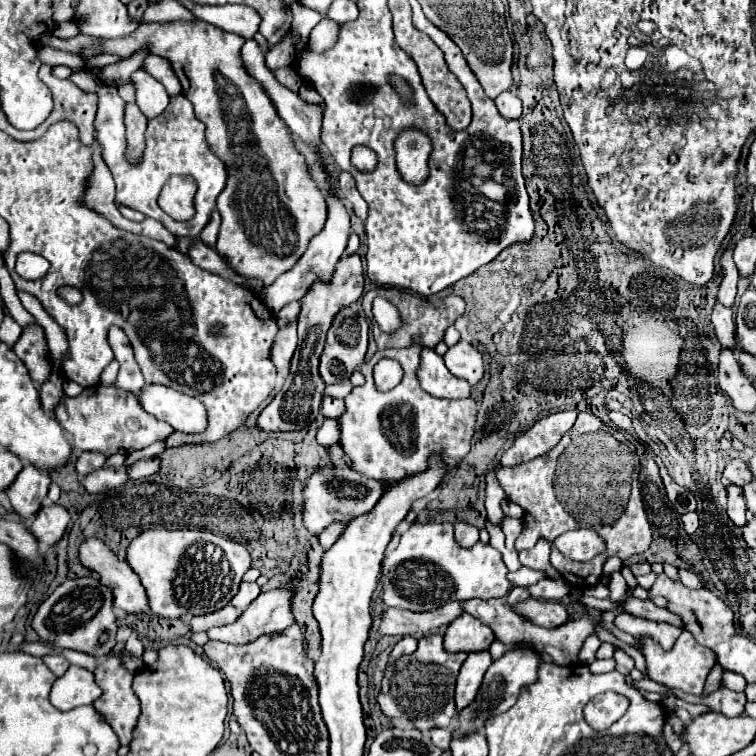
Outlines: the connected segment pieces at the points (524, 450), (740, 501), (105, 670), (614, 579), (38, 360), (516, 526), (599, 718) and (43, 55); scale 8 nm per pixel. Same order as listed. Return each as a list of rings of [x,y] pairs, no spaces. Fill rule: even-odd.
[[[557,412],[537,420],[531,428],[515,438],[513,446],[501,456],[501,464],[511,466],[547,454],[553,446],[557,446],[563,434],[571,430],[571,426],[575,424],[575,416],[575,412]]]
[[[729,486],[727,498],[729,498],[729,506],[727,506],[729,520],[735,526],[743,528],[747,524],[747,506],[745,506],[745,498],[743,498],[743,490],[739,486]]]
[[[109,656],[107,660],[99,662],[95,680],[103,690],[103,696],[93,706],[103,712],[107,722],[111,722],[111,728],[119,736],[121,744],[129,744],[141,712],[139,698],[131,688],[133,674],[123,668],[117,656]]]
[[[615,572],[615,574],[611,576],[609,590],[611,590],[611,600],[613,600],[613,602],[617,602],[617,600],[627,592],[627,584],[625,584],[621,572]]]
[[[41,326],[33,328],[31,332],[23,332],[21,338],[17,340],[17,344],[13,346],[13,352],[25,362],[33,380],[37,380],[41,384],[49,378],[51,362],[47,360],[49,358],[47,356],[47,342],[45,342]]]
[[[505,516],[503,522],[501,522],[501,530],[503,530],[505,536],[507,536],[505,546],[507,546],[509,550],[515,550],[513,542],[515,542],[515,538],[521,534],[521,530],[523,530],[523,520],[521,520],[521,518],[509,518],[509,516]]]
[[[615,692],[595,696],[584,708],[584,717],[594,730],[605,730],[627,712],[629,700]]]
[[[43,46],[41,52],[39,52],[39,58],[41,58],[41,62],[53,64],[53,66],[59,66],[59,64],[69,66],[73,72],[81,72],[81,70],[85,70],[85,62],[81,60],[81,56],[71,54],[71,52],[65,52],[65,50],[51,48],[51,46]]]

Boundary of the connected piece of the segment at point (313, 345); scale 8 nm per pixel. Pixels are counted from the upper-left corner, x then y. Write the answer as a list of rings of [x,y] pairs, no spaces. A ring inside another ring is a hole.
[[[353,254],[353,256],[339,260],[331,284],[317,282],[307,292],[307,296],[303,296],[301,314],[299,314],[299,344],[297,344],[297,350],[295,350],[291,366],[289,366],[289,376],[285,380],[283,388],[275,394],[275,398],[259,414],[259,420],[257,420],[259,428],[271,430],[271,432],[303,430],[309,426],[311,420],[317,418],[317,412],[319,412],[321,400],[323,400],[323,390],[325,390],[325,382],[321,380],[321,374],[319,374],[319,358],[321,358],[321,352],[325,346],[325,334],[331,326],[335,312],[339,312],[341,308],[359,300],[361,294],[363,294],[361,258],[357,254]]]

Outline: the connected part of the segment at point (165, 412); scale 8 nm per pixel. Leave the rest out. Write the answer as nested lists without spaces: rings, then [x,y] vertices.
[[[147,384],[137,394],[137,400],[145,412],[169,422],[177,432],[203,432],[203,428],[207,428],[203,404],[169,386]]]

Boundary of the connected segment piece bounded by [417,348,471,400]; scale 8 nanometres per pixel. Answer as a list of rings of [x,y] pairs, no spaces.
[[[431,348],[421,350],[421,364],[417,368],[417,378],[421,388],[435,398],[461,400],[469,398],[471,394],[471,386],[465,380],[455,380],[455,376],[447,372],[443,358],[439,358],[439,354]]]

